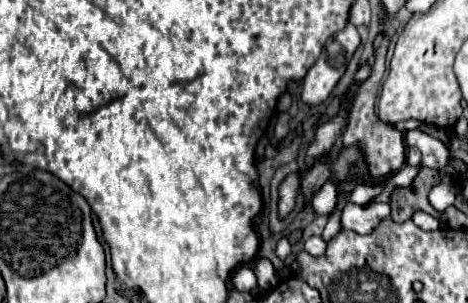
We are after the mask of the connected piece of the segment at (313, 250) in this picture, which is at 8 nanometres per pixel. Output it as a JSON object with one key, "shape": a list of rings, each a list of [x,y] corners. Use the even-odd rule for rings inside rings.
{"shape":[[[316,235],[316,237],[310,237],[308,241],[306,241],[306,245],[304,245],[304,251],[308,251],[310,255],[314,255],[314,257],[318,257],[318,255],[324,255],[326,253],[326,241],[320,237],[320,235]]]}

